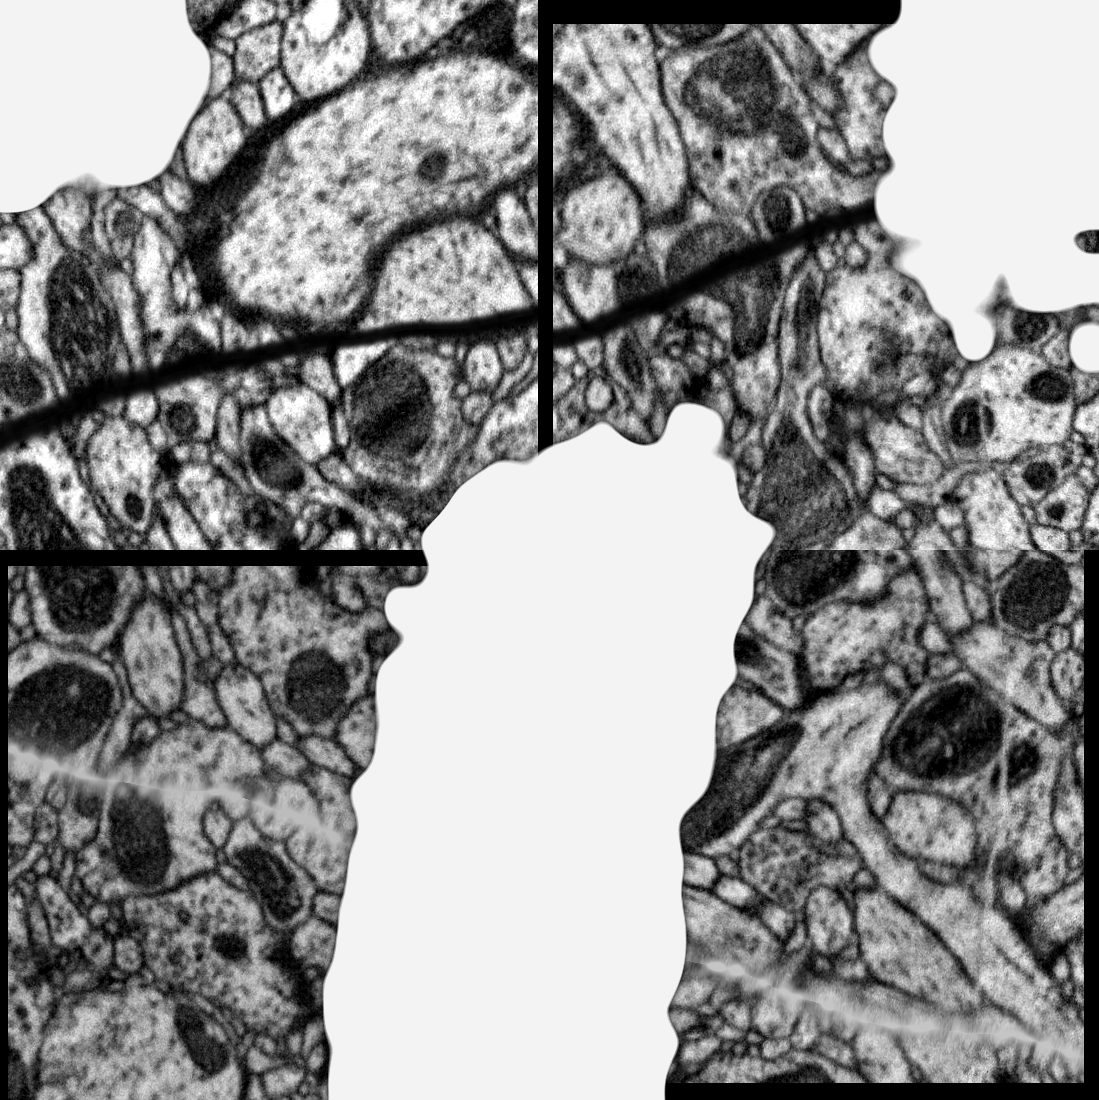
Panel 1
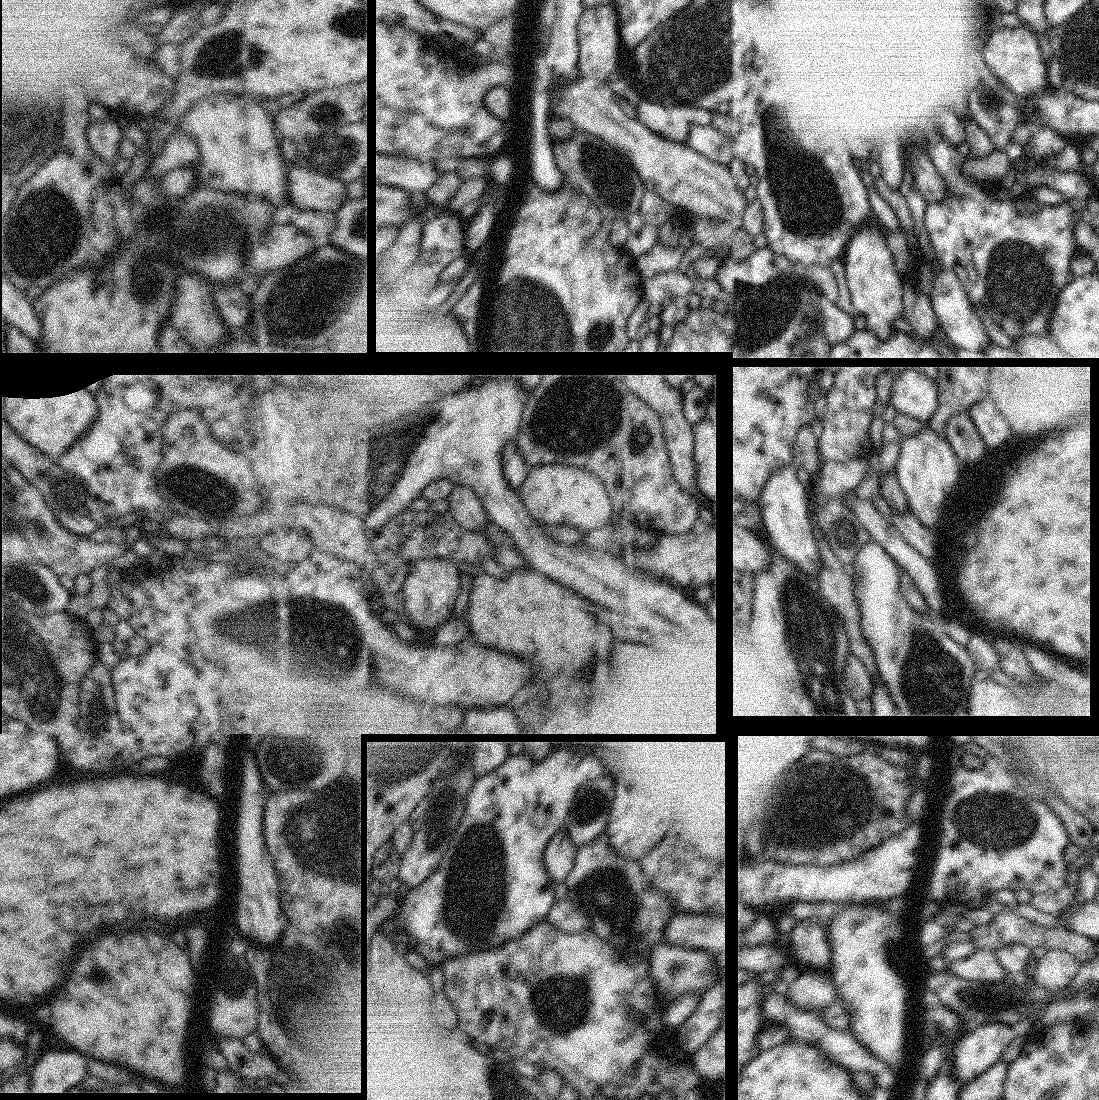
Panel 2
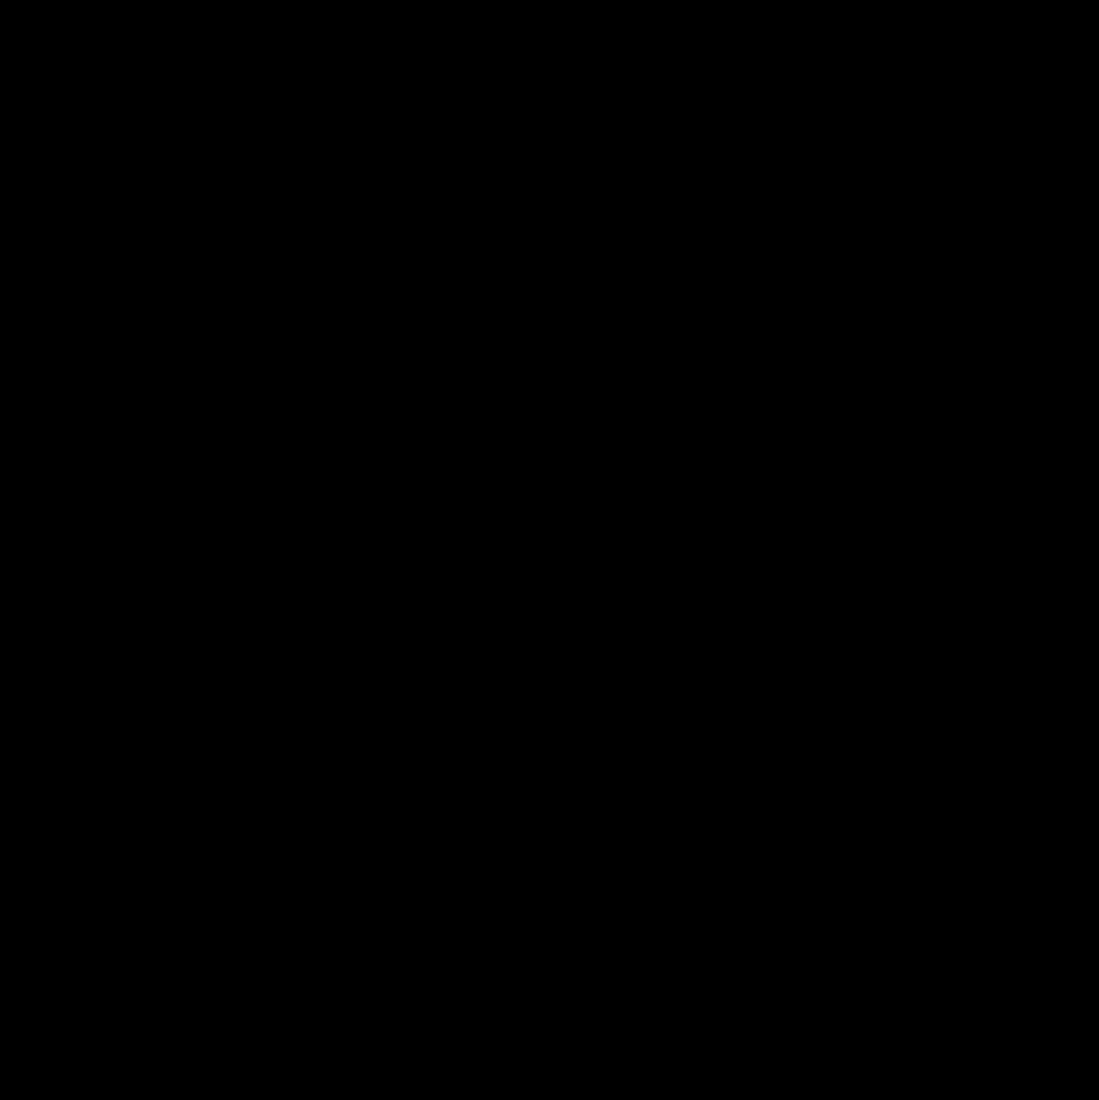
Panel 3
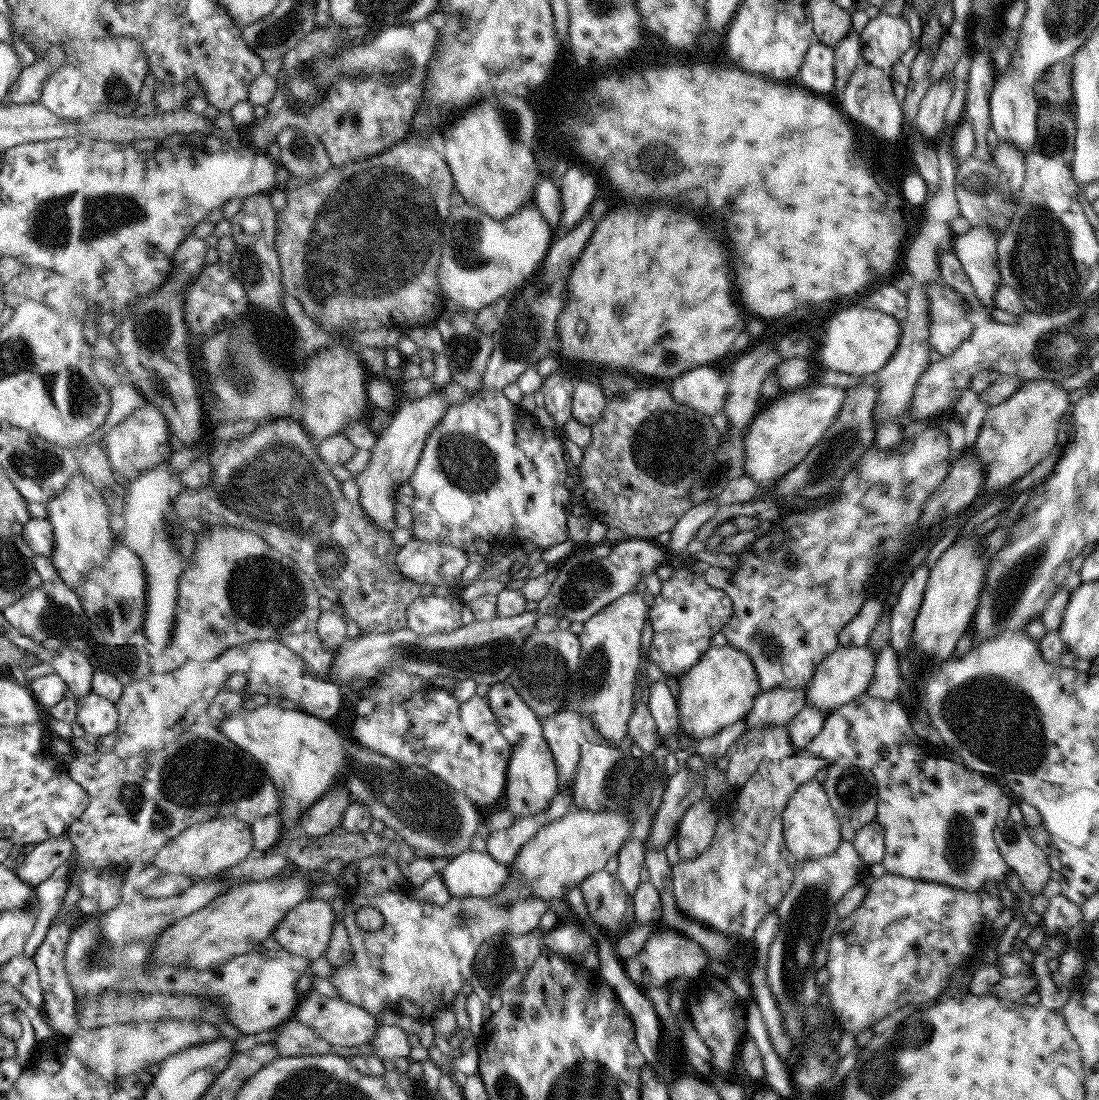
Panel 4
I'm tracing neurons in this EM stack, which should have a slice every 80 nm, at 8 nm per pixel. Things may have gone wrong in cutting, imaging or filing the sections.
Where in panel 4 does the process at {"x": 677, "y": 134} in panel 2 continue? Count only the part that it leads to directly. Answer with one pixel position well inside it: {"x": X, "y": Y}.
{"x": 478, "y": 875}

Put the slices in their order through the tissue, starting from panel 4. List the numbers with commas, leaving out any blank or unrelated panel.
4, 1, 2

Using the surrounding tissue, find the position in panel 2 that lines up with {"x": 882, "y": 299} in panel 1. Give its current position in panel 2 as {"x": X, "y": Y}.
{"x": 180, "y": 681}

